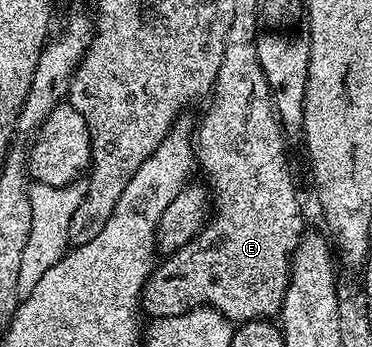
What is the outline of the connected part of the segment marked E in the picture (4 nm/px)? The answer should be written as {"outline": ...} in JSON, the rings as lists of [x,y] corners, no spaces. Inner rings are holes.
{"outline":[[[230,19],[230,27],[226,31],[226,43],[222,51],[222,67],[218,67],[216,84],[210,93],[213,101],[208,105],[208,114],[200,121],[200,130],[195,130],[195,160],[204,168],[206,184],[210,190],[211,213],[204,223],[199,235],[186,247],[182,247],[176,253],[167,254],[153,268],[152,274],[148,277],[148,282],[144,284],[144,292],[140,295],[140,308],[145,314],[148,313],[152,319],[182,315],[192,309],[199,309],[200,306],[207,306],[209,309],[216,309],[228,322],[243,323],[246,321],[263,321],[272,319],[279,314],[284,296],[288,290],[288,276],[292,270],[292,253],[296,250],[296,244],[306,231],[304,226],[304,213],[300,210],[300,197],[296,194],[296,181],[292,178],[292,171],[288,167],[288,155],[284,151],[284,140],[286,134],[280,127],[280,122],[276,119],[276,109],[272,105],[272,92],[266,83],[266,75],[262,75],[262,63],[258,63],[258,51],[256,50],[256,40],[252,38],[252,25],[244,25],[244,21],[234,21]]]}

